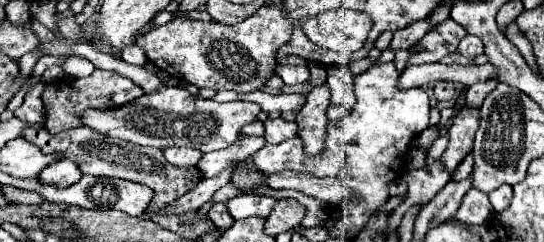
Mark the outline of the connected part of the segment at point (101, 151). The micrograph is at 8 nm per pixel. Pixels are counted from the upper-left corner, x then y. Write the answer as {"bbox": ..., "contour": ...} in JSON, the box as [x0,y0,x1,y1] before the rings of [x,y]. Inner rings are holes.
{"bbox":[22,127,202,213],"contour":[[[26,127],[22,129],[22,137],[26,141],[32,141],[42,149],[46,155],[60,155],[62,159],[74,161],[84,175],[98,175],[98,177],[120,177],[120,179],[130,179],[134,183],[144,183],[152,187],[154,191],[154,201],[150,203],[146,213],[154,213],[154,209],[176,201],[182,193],[198,185],[202,181],[202,175],[198,173],[196,167],[174,167],[170,165],[164,157],[162,151],[156,147],[142,147],[134,145],[130,141],[120,141],[116,137],[108,137],[104,133],[98,133],[88,127],[78,127],[78,129],[68,129],[62,133],[48,133],[46,129],[34,129]]]}

